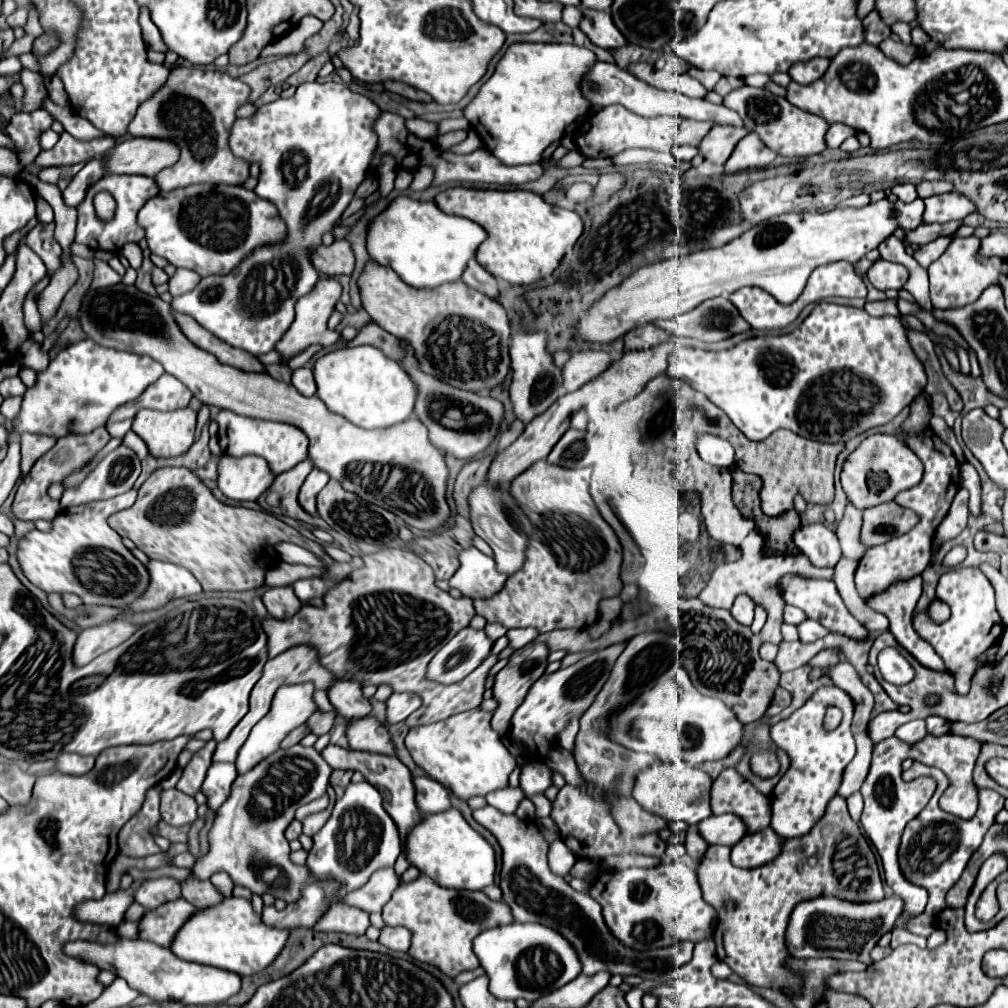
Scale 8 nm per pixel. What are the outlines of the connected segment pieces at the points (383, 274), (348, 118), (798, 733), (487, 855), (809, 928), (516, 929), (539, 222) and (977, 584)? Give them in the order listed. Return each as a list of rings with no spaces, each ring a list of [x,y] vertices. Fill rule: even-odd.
[[[367,261],[357,285],[369,317],[387,333],[407,339],[415,349],[419,365],[429,375],[481,395],[487,395],[505,379],[511,365],[511,327],[505,309],[497,301],[467,287],[463,281],[443,283],[433,289],[415,289],[405,285],[395,271],[375,261]]]
[[[313,81],[299,85],[295,95],[289,99],[277,99],[259,107],[251,117],[235,119],[229,133],[229,147],[233,155],[245,159],[247,163],[259,163],[261,175],[255,193],[259,197],[265,197],[279,209],[279,215],[287,223],[289,233],[287,239],[279,245],[255,249],[255,255],[247,257],[231,273],[201,279],[201,283],[193,291],[173,299],[173,309],[195,317],[201,327],[211,331],[221,341],[229,343],[231,347],[243,349],[251,355],[273,351],[275,343],[293,323],[293,307],[297,299],[307,295],[319,279],[319,273],[309,261],[309,251],[321,243],[323,233],[335,227],[335,223],[341,219],[341,213],[355,197],[357,187],[367,177],[367,167],[371,165],[371,159],[377,151],[377,135],[373,131],[373,123],[381,113],[383,111],[369,97],[351,91],[345,83]],[[209,291],[215,291],[215,297],[209,297]]]
[[[819,687],[803,707],[793,711],[787,719],[771,725],[769,735],[777,749],[785,751],[791,757],[791,769],[783,775],[773,791],[773,815],[771,829],[781,837],[803,837],[813,825],[825,815],[827,801],[823,797],[833,797],[839,789],[843,771],[847,763],[855,755],[855,741],[851,735],[851,717],[853,717],[853,701],[839,687]],[[833,705],[843,711],[843,719],[837,729],[827,731],[823,727],[825,711]]]
[[[457,809],[425,815],[419,825],[407,831],[407,861],[435,883],[449,889],[481,891],[495,881],[495,853],[491,845],[463,819]]]
[[[821,895],[803,903],[797,903],[787,925],[787,951],[791,957],[835,957],[835,959],[857,959],[869,961],[871,949],[877,945],[883,933],[891,931],[897,917],[903,913],[903,899],[897,895],[881,901],[855,903],[835,895]]]
[[[515,921],[511,925],[489,929],[487,933],[481,933],[481,935],[475,937],[473,951],[479,957],[481,967],[489,975],[489,979],[491,979],[489,991],[497,999],[515,1001],[515,999],[523,997],[525,1001],[533,1003],[539,997],[545,997],[545,995],[561,989],[563,985],[573,981],[581,973],[581,963],[579,963],[579,957],[577,957],[575,949],[571,947],[571,943],[567,939],[563,939],[563,935],[559,935],[559,931],[553,931],[551,927],[545,927],[545,925],[539,925],[539,923],[517,923]]]
[[[451,187],[441,191],[435,197],[435,203],[441,207],[441,211],[467,217],[487,231],[487,239],[477,249],[477,261],[493,277],[503,279],[509,285],[529,285],[539,277],[553,273],[571,243],[583,231],[583,223],[575,211],[549,205],[533,191],[483,191]]]
[[[969,567],[969,569],[951,569],[943,573],[937,583],[935,597],[949,605],[951,617],[943,623],[935,623],[929,617],[929,607],[925,607],[917,615],[913,615],[913,629],[939,653],[939,657],[945,661],[947,671],[955,677],[955,689],[961,695],[965,695],[969,691],[971,677],[975,675],[975,671],[991,663],[989,659],[977,661],[975,657],[993,647],[999,639],[999,633],[1003,633],[1003,623],[995,609],[995,593],[989,579],[979,569]]]

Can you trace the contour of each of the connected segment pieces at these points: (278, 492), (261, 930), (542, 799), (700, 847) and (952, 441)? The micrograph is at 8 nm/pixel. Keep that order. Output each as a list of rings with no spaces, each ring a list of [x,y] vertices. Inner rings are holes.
[[[305,459],[295,469],[277,475],[273,479],[271,487],[257,499],[257,503],[273,515],[287,515],[287,517],[293,517],[297,521],[303,521],[303,523],[309,523],[315,527],[325,527],[323,519],[307,515],[297,503],[299,485],[303,485],[303,479],[309,475],[311,469],[313,469],[311,459]]]
[[[227,897],[213,907],[193,913],[191,919],[183,923],[169,949],[183,961],[199,961],[203,965],[227,969],[237,975],[253,975],[279,955],[287,941],[287,935],[289,933],[283,929],[267,927],[261,917],[253,913],[249,901]]]
[[[537,793],[537,795],[531,795],[529,799],[533,801],[533,805],[535,805],[535,813],[537,813],[539,819],[549,817],[549,813],[551,813],[551,801],[549,801],[545,795]]]
[[[691,825],[687,829],[687,843],[685,843],[685,847],[687,847],[687,855],[691,857],[691,865],[695,867],[699,863],[699,859],[707,851],[707,841],[701,839],[701,835],[697,833],[697,827],[695,825]]]
[[[933,417],[930,420],[930,428],[953,449],[953,453],[955,453],[955,457],[957,457],[957,461],[959,463],[963,463],[965,461],[965,457],[963,457],[963,451],[961,451],[961,447],[959,447],[959,443],[957,443],[957,439],[955,439],[955,435],[953,435],[953,429],[941,419],[941,417]]]

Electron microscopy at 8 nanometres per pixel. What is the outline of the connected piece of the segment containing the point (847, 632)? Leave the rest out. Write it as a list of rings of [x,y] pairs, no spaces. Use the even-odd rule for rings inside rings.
[[[783,575],[777,583],[779,587],[779,595],[785,599],[785,603],[799,607],[807,619],[815,619],[819,621],[825,629],[829,629],[829,633],[839,633],[857,641],[865,641],[869,631],[847,611],[837,587],[833,581],[827,579],[807,579],[807,577],[799,577],[799,575]]]

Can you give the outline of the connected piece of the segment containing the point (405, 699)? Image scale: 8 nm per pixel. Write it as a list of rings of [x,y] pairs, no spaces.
[[[393,693],[387,699],[387,717],[385,717],[385,725],[393,725],[399,721],[405,721],[407,715],[411,711],[415,711],[415,707],[419,707],[419,697],[411,695],[411,693]]]

